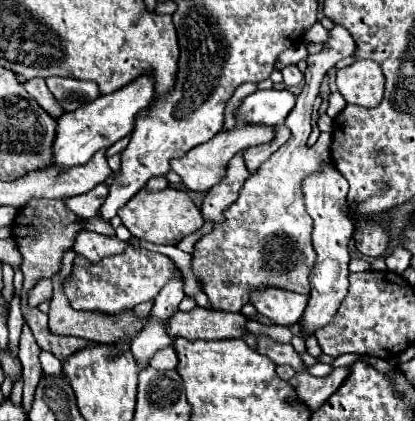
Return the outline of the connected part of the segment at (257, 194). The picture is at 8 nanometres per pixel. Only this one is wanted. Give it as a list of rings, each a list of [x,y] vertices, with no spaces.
[[[342,26],[328,30],[328,40],[324,50],[308,56],[308,68],[304,72],[304,88],[296,96],[296,104],[284,122],[292,138],[264,162],[258,172],[254,172],[240,188],[238,200],[224,212],[224,224],[216,224],[210,234],[206,234],[194,248],[194,274],[204,282],[204,292],[208,294],[212,306],[224,312],[240,312],[244,304],[250,302],[250,292],[264,286],[280,286],[292,292],[308,294],[308,276],[316,262],[316,252],[312,248],[312,218],[304,208],[302,182],[306,176],[320,172],[330,160],[328,146],[306,146],[310,136],[310,116],[312,104],[318,96],[322,78],[330,68],[342,58],[352,56],[356,50],[352,36]]]

